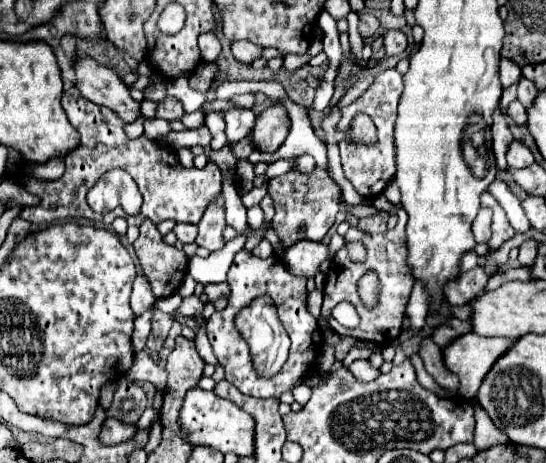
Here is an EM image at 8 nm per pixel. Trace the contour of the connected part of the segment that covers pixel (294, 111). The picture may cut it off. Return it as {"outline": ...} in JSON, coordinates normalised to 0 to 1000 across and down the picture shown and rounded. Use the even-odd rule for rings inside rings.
{"outline":[[[518,210],[518,218],[522,218],[522,231],[533,253],[533,274],[529,292],[518,309],[520,315],[502,330],[469,324],[452,341],[452,348],[463,356],[473,350],[498,352],[511,343],[544,341],[566,333],[573,337],[581,359],[599,369],[599,317],[582,300],[570,274],[566,235],[529,218],[526,210]]]}

